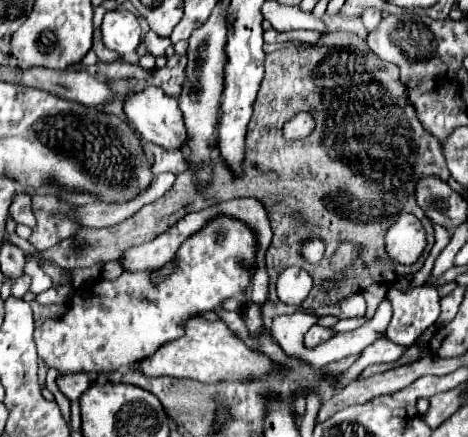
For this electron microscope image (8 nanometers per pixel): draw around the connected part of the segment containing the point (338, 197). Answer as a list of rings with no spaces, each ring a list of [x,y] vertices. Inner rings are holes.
[[[328,33],[320,35],[312,45],[290,43],[266,55],[266,75],[246,133],[246,177],[234,177],[224,163],[218,163],[214,167],[214,181],[204,191],[194,185],[194,175],[184,171],[176,177],[168,193],[142,207],[134,217],[104,229],[80,229],[76,235],[46,251],[34,251],[30,259],[36,263],[50,261],[66,271],[90,267],[98,261],[112,261],[130,245],[148,243],[162,235],[192,211],[234,197],[256,197],[264,203],[274,231],[272,245],[266,253],[266,271],[270,277],[268,299],[266,305],[262,305],[264,321],[270,323],[276,315],[298,311],[282,303],[276,295],[276,279],[288,265],[302,267],[314,279],[314,287],[302,307],[336,303],[360,293],[360,289],[372,283],[390,287],[396,277],[412,273],[412,267],[400,265],[386,255],[384,235],[398,215],[412,213],[428,231],[428,247],[434,245],[432,221],[416,205],[414,197],[416,183],[426,175],[450,177],[442,149],[438,149],[438,139],[426,133],[414,107],[408,105],[404,97],[398,67],[382,61],[358,35]],[[300,111],[308,111],[316,127],[308,137],[288,141],[282,135],[284,123]],[[310,233],[326,243],[326,255],[320,265],[312,265],[300,255],[300,241],[308,239]],[[340,241],[362,245],[362,251],[358,261],[340,271],[338,277],[328,259],[336,253]],[[324,279],[338,279],[340,285],[324,293],[320,289]]]

